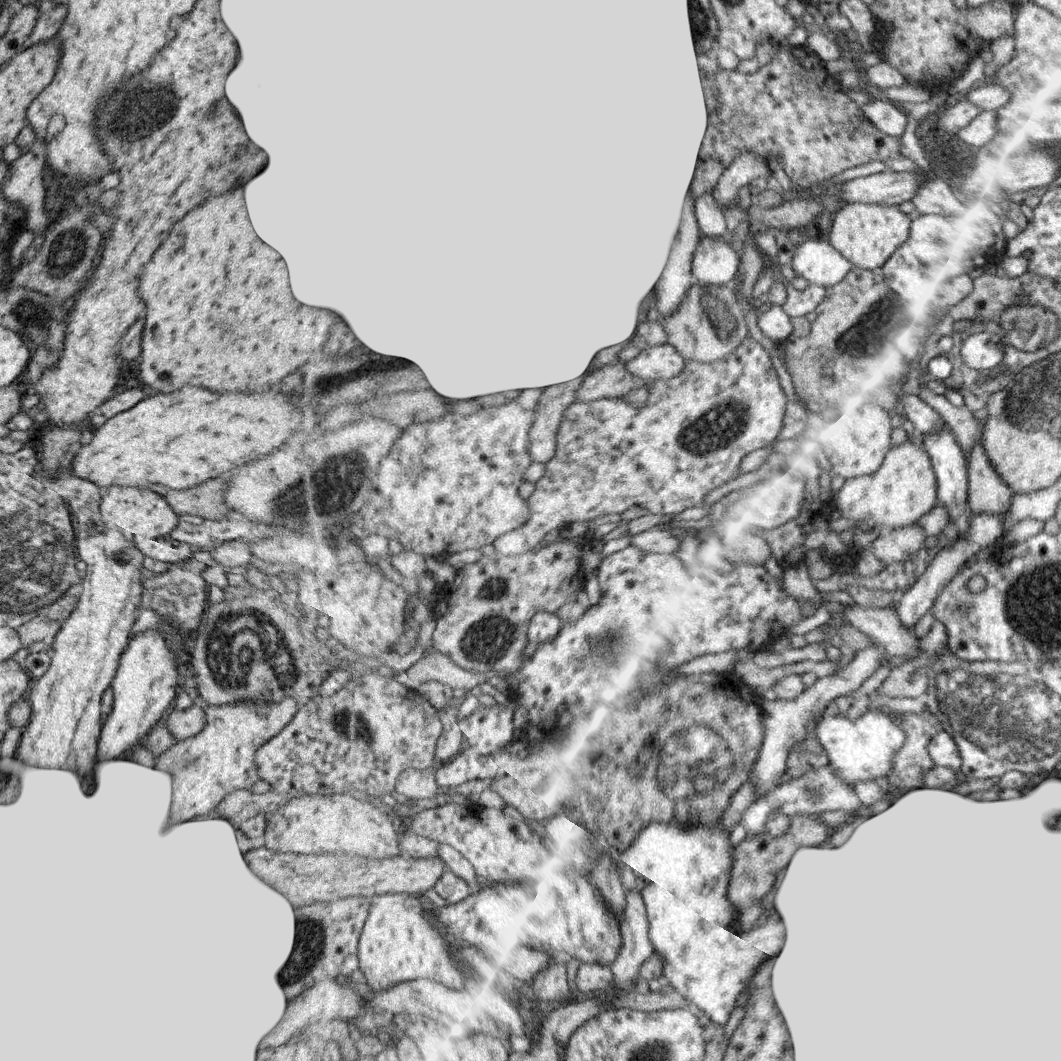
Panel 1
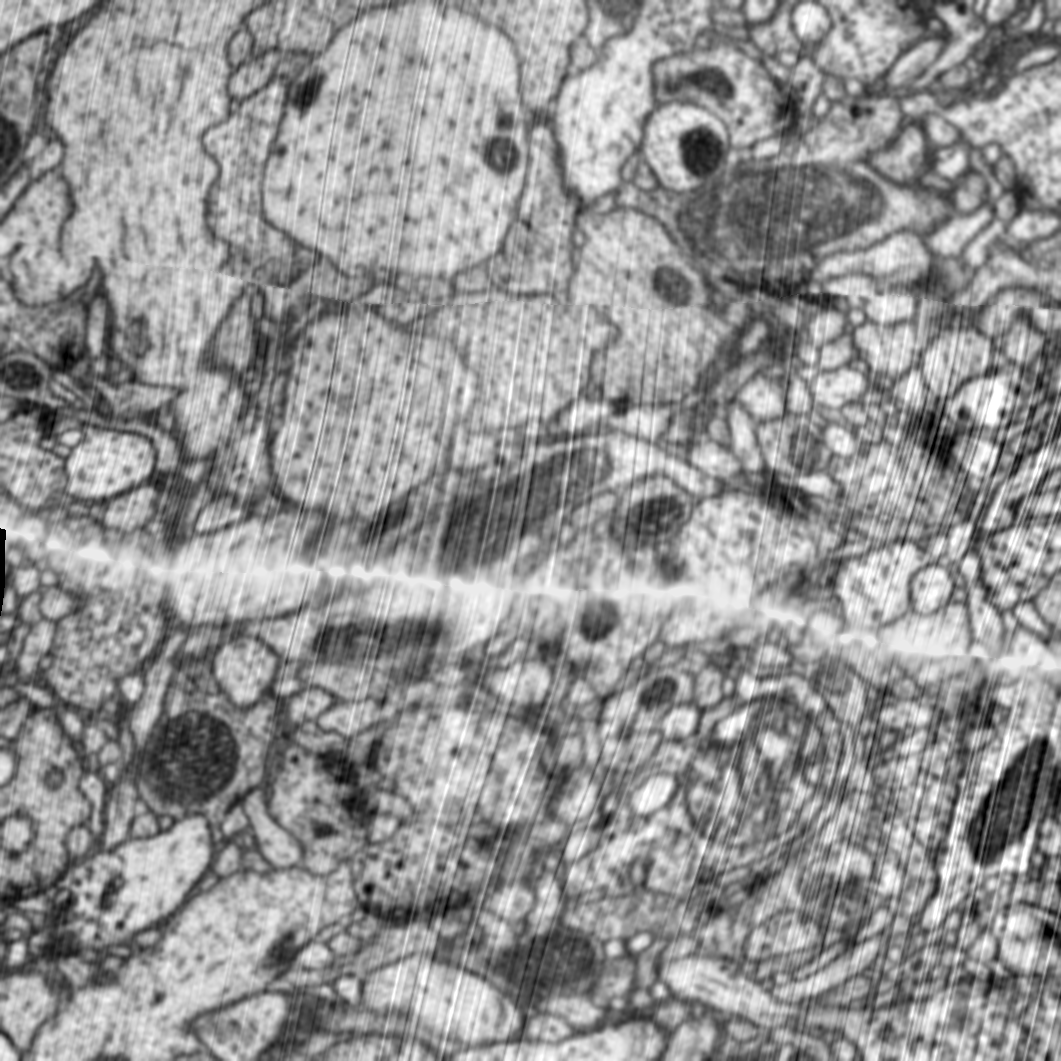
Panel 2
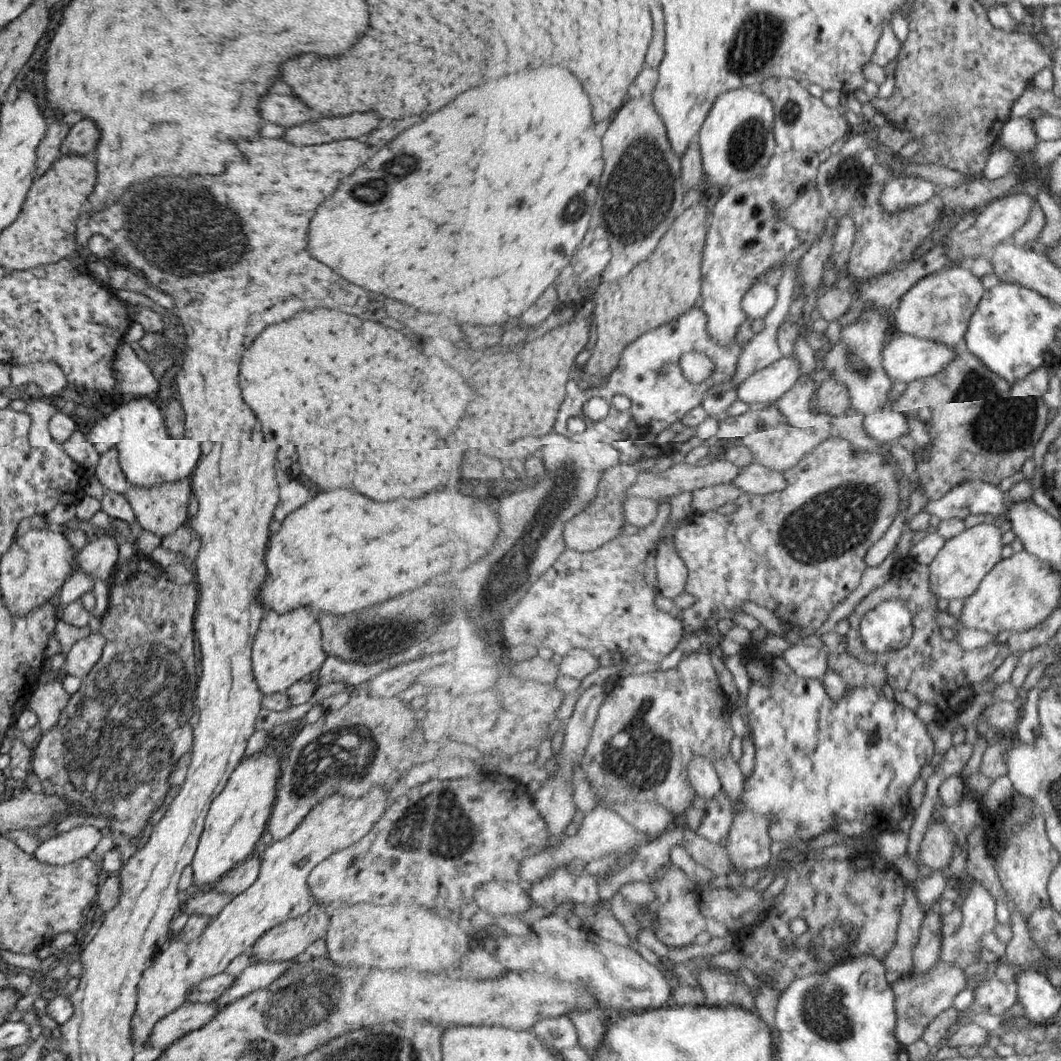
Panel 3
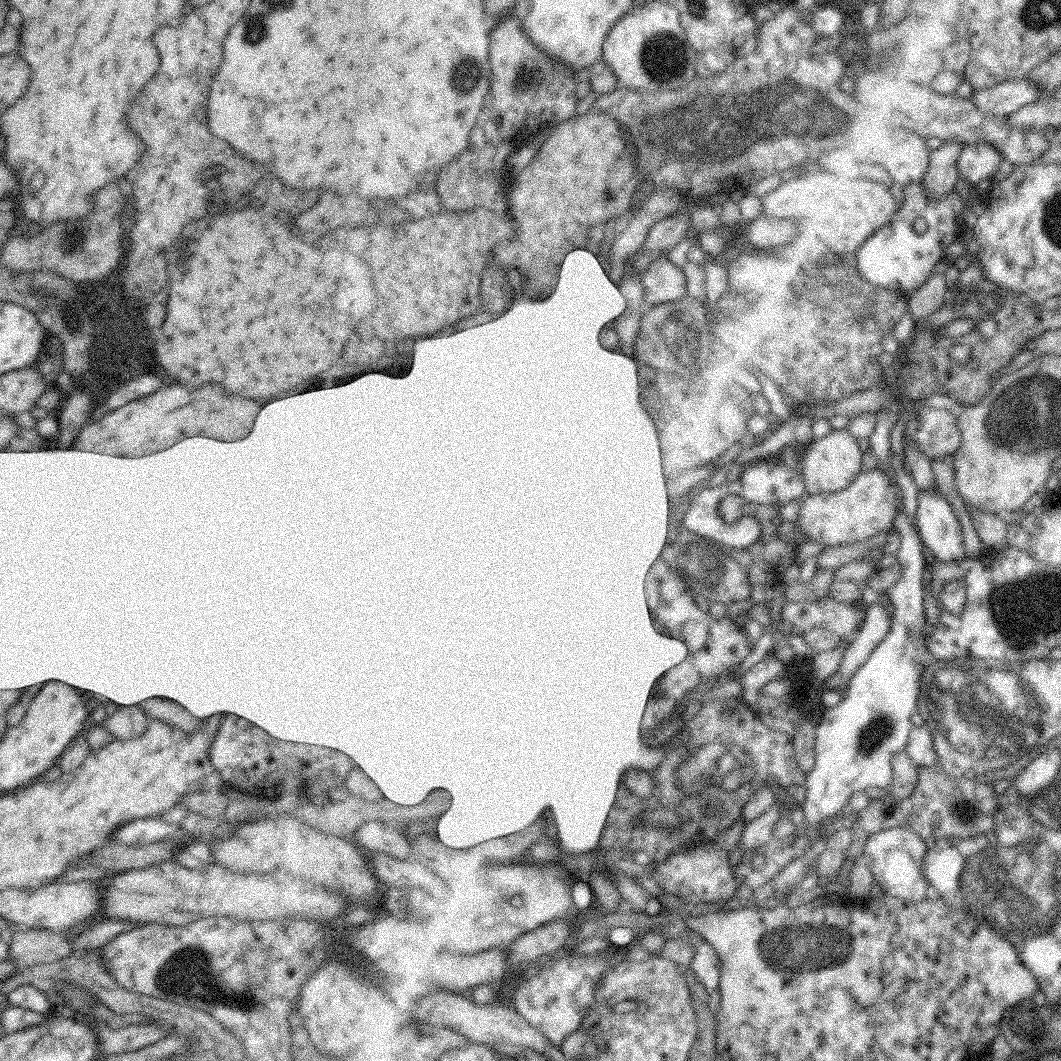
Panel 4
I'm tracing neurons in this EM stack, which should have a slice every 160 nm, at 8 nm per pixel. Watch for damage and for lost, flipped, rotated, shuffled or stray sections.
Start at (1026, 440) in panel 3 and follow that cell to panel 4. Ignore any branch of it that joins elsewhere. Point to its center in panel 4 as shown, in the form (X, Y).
(816, 362)

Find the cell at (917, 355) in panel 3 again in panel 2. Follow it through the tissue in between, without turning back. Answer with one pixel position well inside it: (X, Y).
(833, 390)

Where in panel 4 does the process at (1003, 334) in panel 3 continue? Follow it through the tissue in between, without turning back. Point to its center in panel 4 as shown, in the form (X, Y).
(897, 258)

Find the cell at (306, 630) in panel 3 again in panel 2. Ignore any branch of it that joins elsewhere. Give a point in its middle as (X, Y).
(244, 668)

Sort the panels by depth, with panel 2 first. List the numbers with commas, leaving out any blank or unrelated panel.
2, 4, 1, 3

